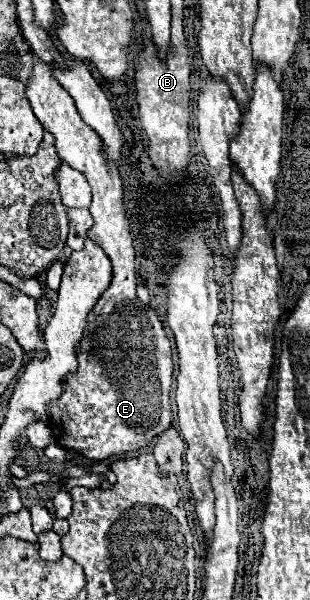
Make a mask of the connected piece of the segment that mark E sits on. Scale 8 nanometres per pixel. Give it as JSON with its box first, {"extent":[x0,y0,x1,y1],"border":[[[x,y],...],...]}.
{"extent":[27,58,173,460],"border":[[[35,58],[33,78],[27,86],[27,98],[43,128],[55,136],[55,146],[65,164],[85,174],[93,202],[91,214],[95,226],[89,238],[103,248],[113,266],[113,280],[87,316],[87,352],[77,346],[77,372],[63,380],[63,394],[47,404],[49,426],[55,442],[89,460],[107,460],[147,448],[161,432],[171,426],[169,390],[173,378],[171,342],[159,322],[157,312],[143,304],[135,294],[135,250],[125,218],[123,188],[117,168],[107,166],[103,140],[89,128],[67,90],[53,78],[49,68]]]}

